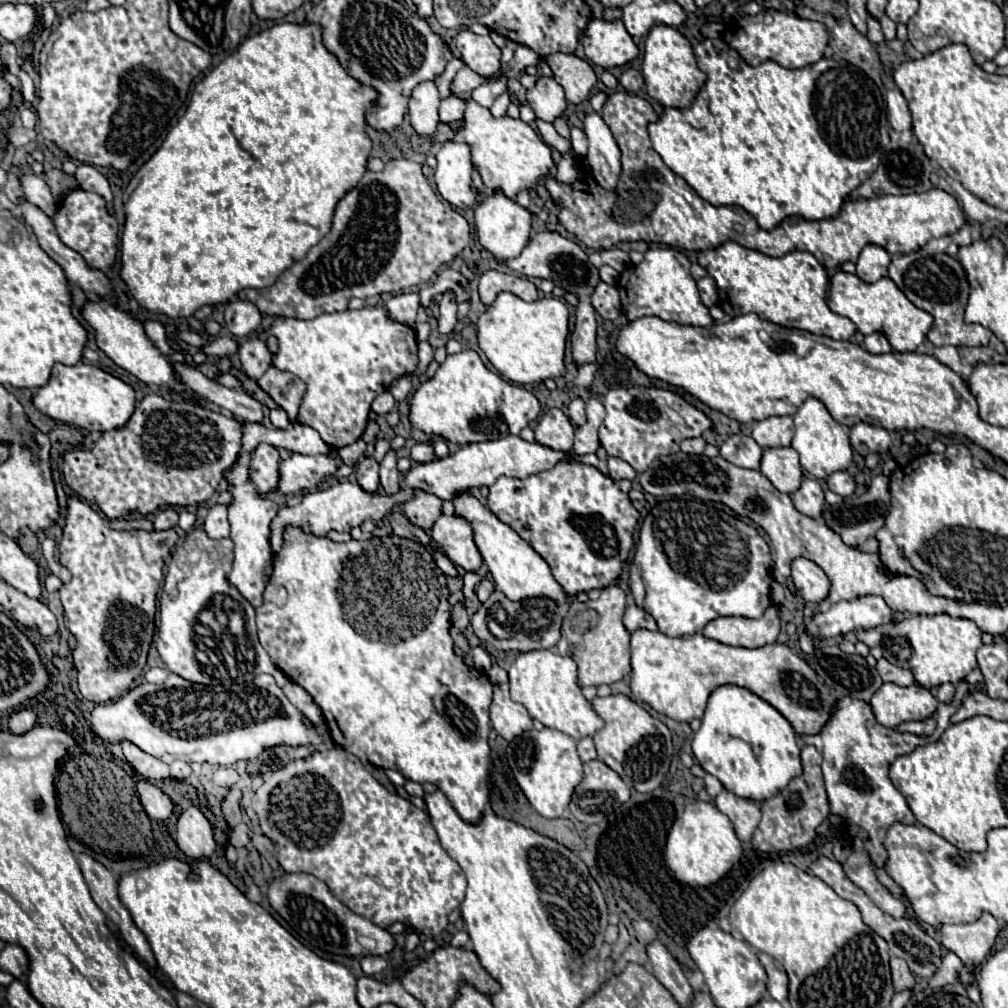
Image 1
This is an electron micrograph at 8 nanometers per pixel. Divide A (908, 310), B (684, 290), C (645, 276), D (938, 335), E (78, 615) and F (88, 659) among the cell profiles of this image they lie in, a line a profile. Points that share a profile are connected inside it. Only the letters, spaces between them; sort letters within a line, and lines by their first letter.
A
B C
D
E F

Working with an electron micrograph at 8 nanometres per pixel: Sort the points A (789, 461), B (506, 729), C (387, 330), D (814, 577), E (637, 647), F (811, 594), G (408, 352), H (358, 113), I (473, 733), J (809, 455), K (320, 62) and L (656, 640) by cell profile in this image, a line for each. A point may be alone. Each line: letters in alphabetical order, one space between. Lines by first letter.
A
B
C G
D F
E L
H K
I
J

